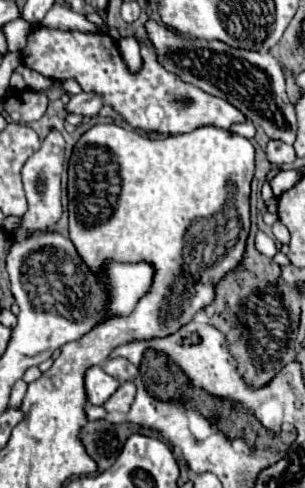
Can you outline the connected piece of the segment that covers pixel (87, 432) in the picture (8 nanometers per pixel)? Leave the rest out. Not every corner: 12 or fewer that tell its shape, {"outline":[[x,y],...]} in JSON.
{"outline":[[87,422],[81,440],[103,472],[127,438],[145,428],[129,422]]}

